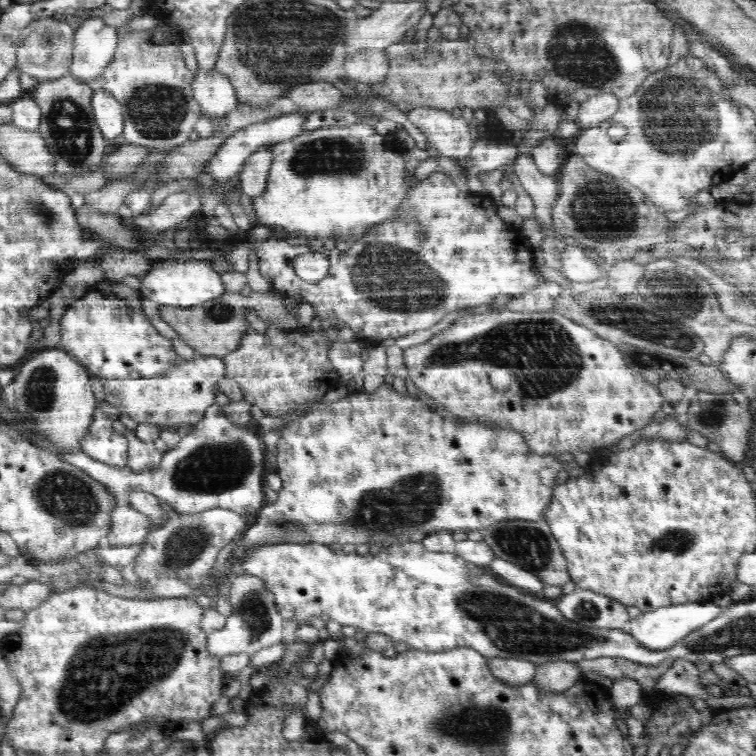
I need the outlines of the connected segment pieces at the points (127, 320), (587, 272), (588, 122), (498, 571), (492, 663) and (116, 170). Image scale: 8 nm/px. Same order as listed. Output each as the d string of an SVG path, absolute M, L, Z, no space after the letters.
M97 281L91 284L84 295L70 304L63 314L59 324L61 340L59 346L78 359L86 367L91 376L101 376L105 379L126 379L131 376L148 378L166 372L174 366L179 356L172 347L172 339L162 336L158 329L150 325L142 311L141 291L124 285L122 281Z
M572 244L565 249L565 253L560 257L564 268L562 274L568 280L594 282L594 280L608 277L609 272L605 272L597 266L597 257L589 251L584 252L582 246Z
M612 93L591 96L579 106L577 118L571 122L578 131L598 126L618 110L618 104L618 97Z
M495 557L488 568L501 582L520 588L524 592L540 592L544 588L544 581L539 575L529 569L512 564L504 559Z
M494 658L488 659L489 671L494 677L510 686L522 686L533 680L537 664L527 659Z
M125 143L118 146L116 152L105 155L97 170L106 173L110 177L108 182L120 180L124 174L134 173L137 166L144 162L150 156L150 152L153 151L151 148Z

